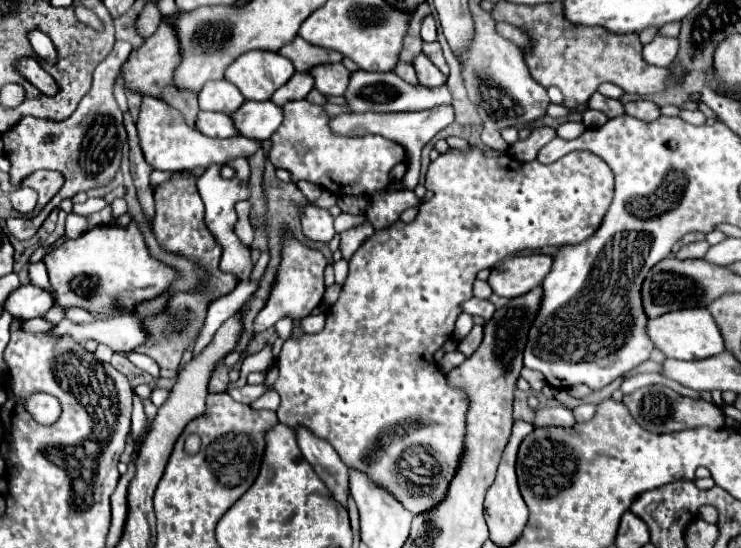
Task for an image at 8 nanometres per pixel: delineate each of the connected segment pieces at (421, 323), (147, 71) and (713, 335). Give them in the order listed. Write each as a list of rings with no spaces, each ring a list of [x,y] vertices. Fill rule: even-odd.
[[[470,145],[468,151],[448,149],[436,161],[432,161],[428,167],[428,173],[426,173],[426,185],[434,191],[434,197],[420,207],[420,213],[412,223],[408,223],[408,225],[394,223],[388,229],[376,231],[354,253],[354,257],[350,259],[350,273],[342,287],[340,299],[326,313],[326,327],[316,335],[302,335],[296,339],[288,339],[284,343],[282,353],[280,353],[280,373],[274,383],[274,389],[278,391],[278,395],[282,399],[280,407],[278,407],[280,423],[284,423],[292,429],[302,425],[302,427],[310,429],[316,437],[326,439],[334,447],[334,451],[340,455],[340,459],[344,461],[346,467],[364,471],[374,483],[378,483],[378,487],[384,487],[388,493],[396,495],[400,499],[400,503],[404,503],[404,509],[408,509],[412,515],[422,515],[424,511],[430,511],[436,503],[440,503],[440,499],[444,497],[444,491],[448,491],[448,483],[452,481],[452,475],[456,475],[460,455],[464,453],[464,427],[466,427],[466,413],[468,413],[468,395],[464,389],[456,389],[456,387],[448,385],[444,373],[438,371],[434,353],[452,337],[454,323],[456,323],[458,315],[462,313],[462,303],[472,299],[472,283],[476,279],[476,273],[486,267],[494,267],[498,261],[508,257],[508,253],[514,255],[516,251],[524,251],[524,249],[534,251],[544,245],[562,247],[562,245],[574,245],[574,243],[586,241],[596,231],[596,227],[600,225],[600,221],[604,219],[604,213],[608,211],[608,207],[612,203],[614,175],[610,171],[610,167],[598,155],[592,155],[590,151],[574,151],[562,159],[558,159],[552,165],[542,165],[540,161],[524,163],[510,155],[486,157],[480,147]],[[406,421],[418,421],[418,427],[406,429],[406,435],[402,435],[402,437],[392,433],[392,443],[382,447],[380,445],[382,433],[392,431],[394,427],[404,425]],[[372,451],[378,451],[378,457],[372,459],[370,457]]]
[[[162,21],[162,25],[158,27],[156,35],[152,35],[152,39],[146,39],[138,49],[132,49],[130,59],[124,61],[122,65],[122,79],[124,79],[124,87],[138,93],[138,95],[152,95],[152,97],[162,97],[164,101],[168,101],[172,107],[176,107],[182,115],[184,121],[188,121],[188,125],[192,129],[196,129],[196,115],[198,115],[198,101],[190,91],[178,91],[172,85],[172,75],[176,65],[180,63],[180,49],[178,49],[178,37],[174,33],[174,29]]]
[[[706,307],[680,309],[650,319],[646,325],[646,333],[652,339],[654,347],[658,347],[668,359],[706,359],[724,351],[724,339],[720,335],[720,329],[716,327],[716,321]]]

